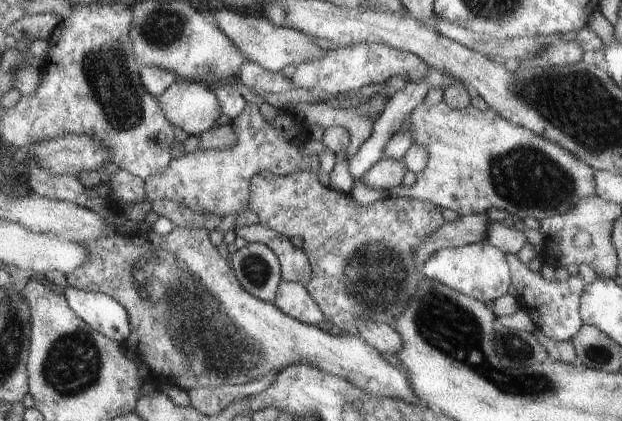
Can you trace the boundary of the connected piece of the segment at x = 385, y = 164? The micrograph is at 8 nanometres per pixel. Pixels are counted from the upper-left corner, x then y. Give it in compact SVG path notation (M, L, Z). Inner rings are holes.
M385 157L367 169L363 173L363 177L359 179L359 183L367 185L371 189L391 189L391 187L401 185L405 173L407 171L405 171L403 161Z

